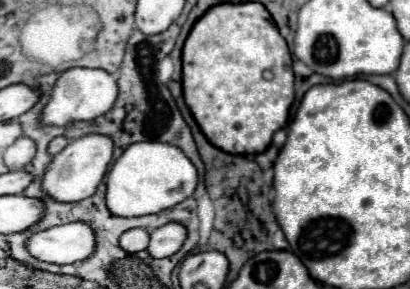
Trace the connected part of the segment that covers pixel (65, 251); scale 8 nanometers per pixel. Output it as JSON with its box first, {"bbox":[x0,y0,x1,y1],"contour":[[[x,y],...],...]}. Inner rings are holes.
{"bbox":[28,223,96,263],"contour":[[[66,223],[40,231],[28,239],[30,255],[48,263],[76,263],[94,253],[96,237],[86,223]]]}

